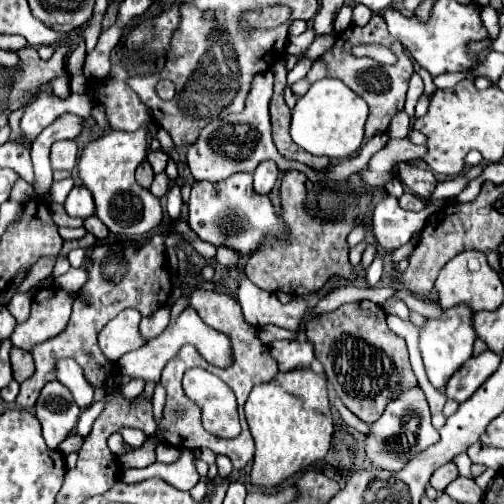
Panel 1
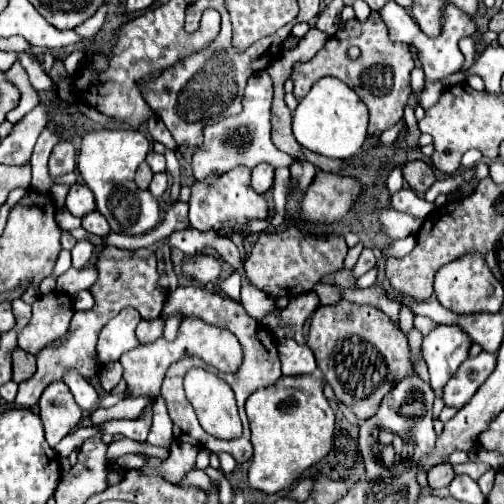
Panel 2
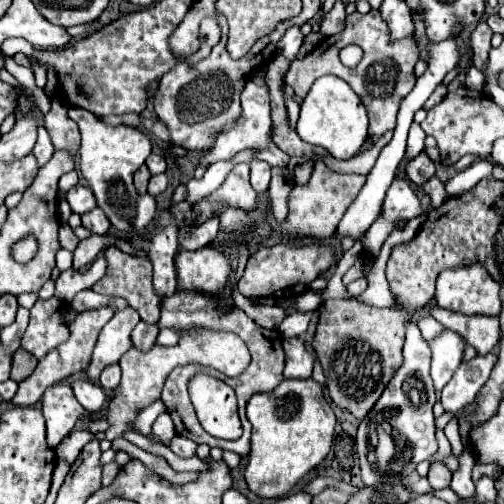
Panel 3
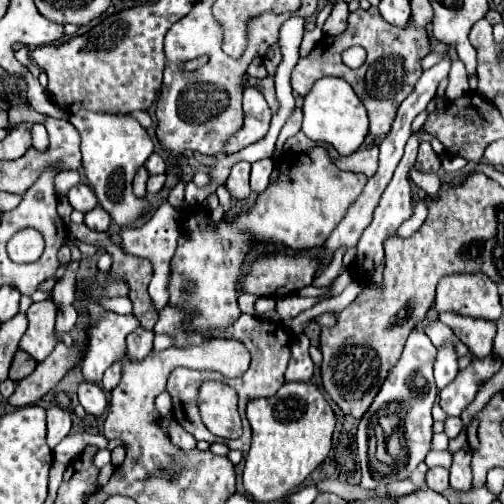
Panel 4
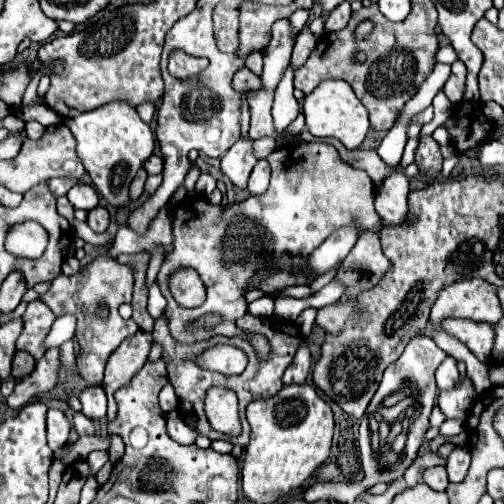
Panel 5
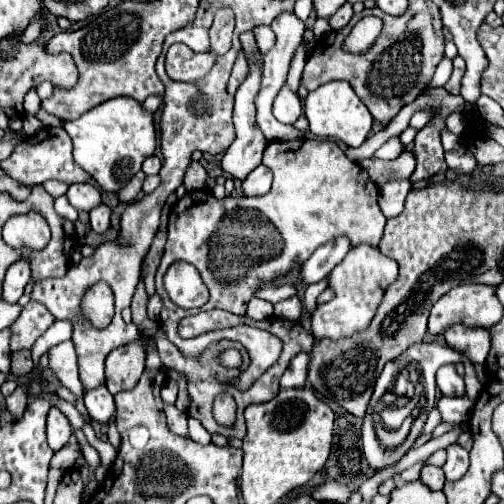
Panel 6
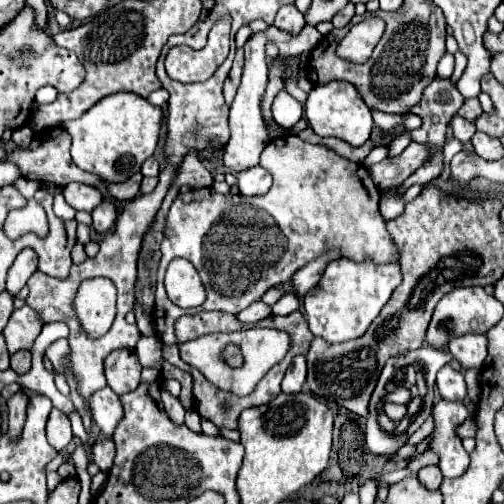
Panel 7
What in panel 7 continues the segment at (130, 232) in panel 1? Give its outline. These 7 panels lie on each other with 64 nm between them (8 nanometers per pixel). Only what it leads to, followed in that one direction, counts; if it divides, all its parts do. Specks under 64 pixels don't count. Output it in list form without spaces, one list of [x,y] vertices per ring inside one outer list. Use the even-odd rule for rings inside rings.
[[[118,92],[100,100],[86,114],[62,126],[72,136],[74,164],[86,172],[96,174],[106,184],[116,184],[134,176],[142,162],[154,154],[160,136],[160,124],[160,108],[132,92]]]

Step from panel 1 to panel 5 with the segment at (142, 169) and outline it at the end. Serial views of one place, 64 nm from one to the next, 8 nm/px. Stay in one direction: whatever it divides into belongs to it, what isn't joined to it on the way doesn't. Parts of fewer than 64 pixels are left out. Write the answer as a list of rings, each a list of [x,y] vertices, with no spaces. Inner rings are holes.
[[[140,168],[140,172],[134,176],[134,180],[132,180],[132,184],[130,184],[130,198],[132,198],[132,200],[136,200],[136,198],[142,196],[146,176],[148,176],[148,174],[144,172],[144,168]]]

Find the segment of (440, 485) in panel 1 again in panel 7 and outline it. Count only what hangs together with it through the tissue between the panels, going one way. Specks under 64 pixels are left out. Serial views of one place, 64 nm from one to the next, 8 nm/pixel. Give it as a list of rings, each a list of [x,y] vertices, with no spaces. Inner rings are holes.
[[[426,466],[418,472],[418,480],[428,488],[428,490],[438,490],[442,484],[442,472],[438,466]]]

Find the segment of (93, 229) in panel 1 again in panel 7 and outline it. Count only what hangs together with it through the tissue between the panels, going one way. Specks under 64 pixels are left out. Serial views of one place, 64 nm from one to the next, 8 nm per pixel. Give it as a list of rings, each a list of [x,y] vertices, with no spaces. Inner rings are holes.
[[[104,200],[100,206],[96,206],[92,210],[92,220],[94,220],[92,226],[94,226],[96,232],[100,232],[100,234],[108,232],[114,226],[114,222],[116,222],[116,208],[114,208],[114,204]]]

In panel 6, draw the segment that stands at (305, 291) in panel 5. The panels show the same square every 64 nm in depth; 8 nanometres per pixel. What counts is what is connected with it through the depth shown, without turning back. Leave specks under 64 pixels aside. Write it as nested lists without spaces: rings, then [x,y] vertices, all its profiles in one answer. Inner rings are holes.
[[[264,284],[264,288],[260,288],[260,292],[256,294],[256,298],[264,298],[272,304],[284,300],[284,298],[290,298],[290,296],[296,296],[298,290],[294,286],[274,286],[274,284]]]

